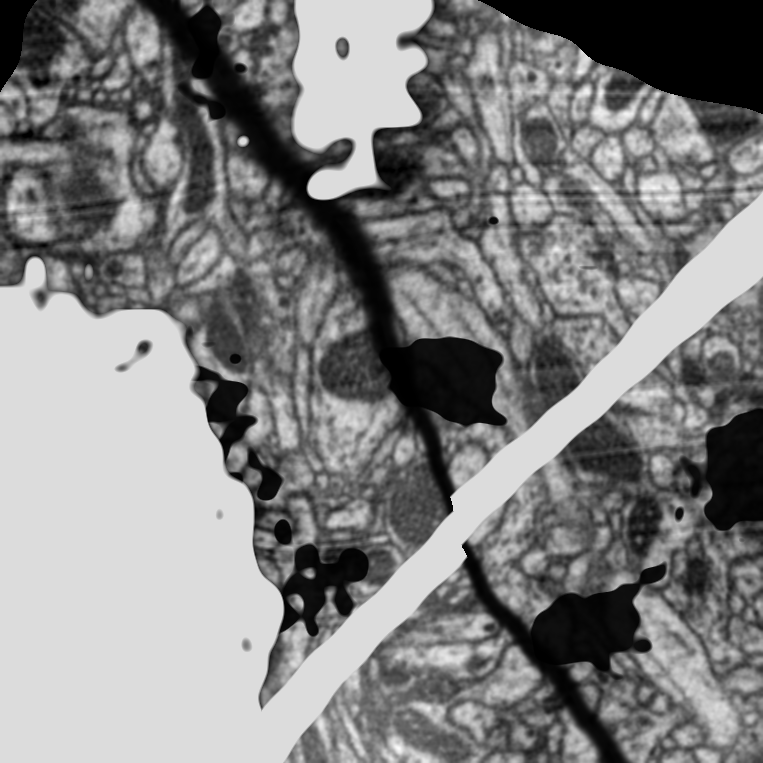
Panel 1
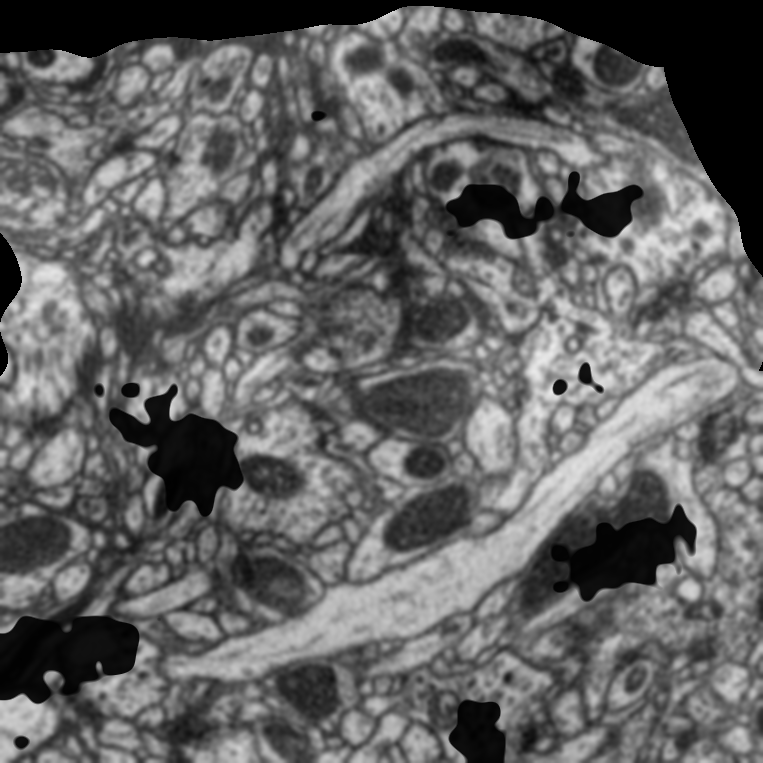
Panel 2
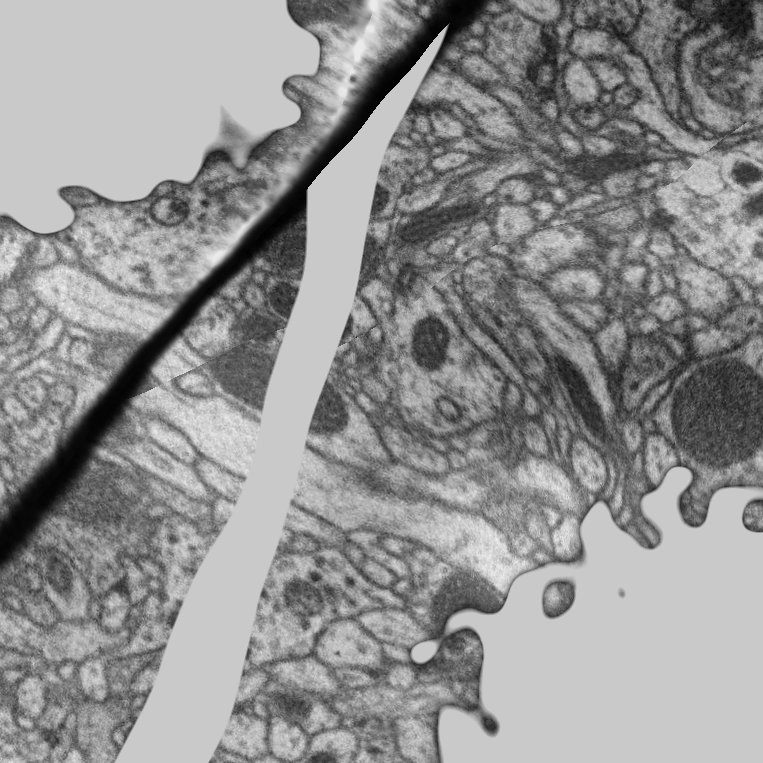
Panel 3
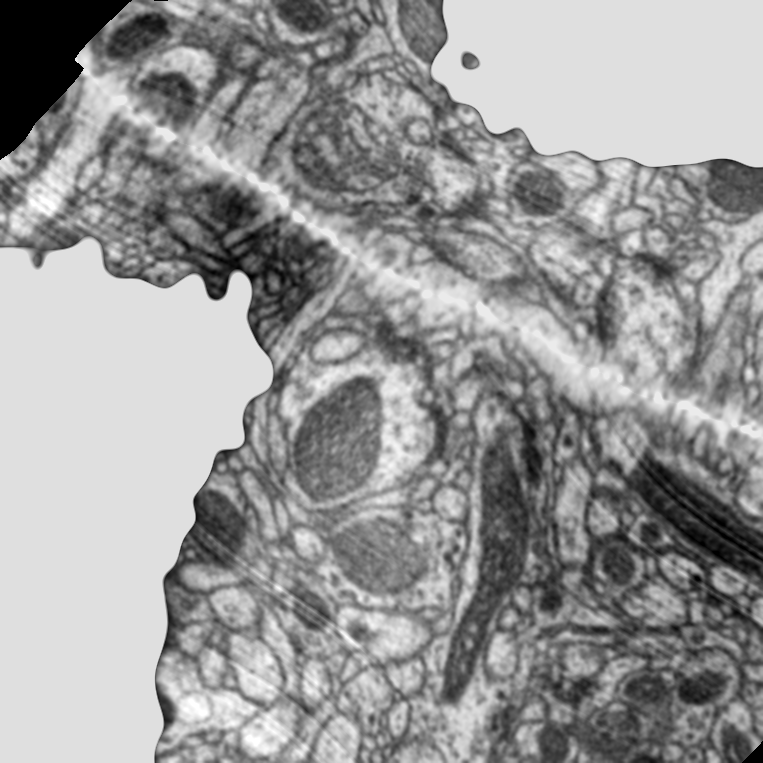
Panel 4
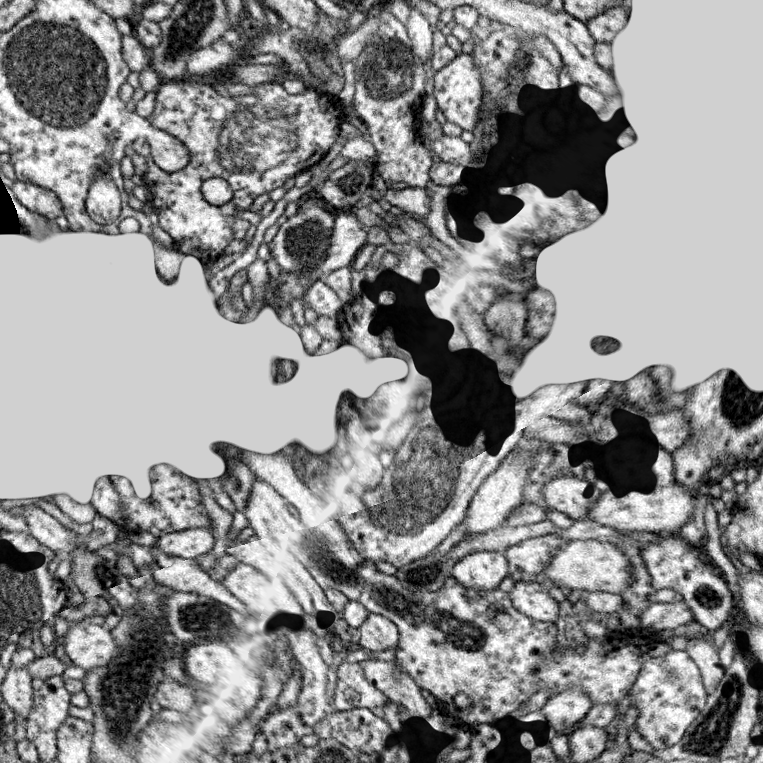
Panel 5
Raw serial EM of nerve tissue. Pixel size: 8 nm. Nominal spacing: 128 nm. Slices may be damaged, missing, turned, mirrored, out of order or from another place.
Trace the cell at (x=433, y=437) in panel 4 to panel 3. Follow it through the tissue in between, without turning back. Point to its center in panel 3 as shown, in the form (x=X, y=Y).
(x=425, y=347)

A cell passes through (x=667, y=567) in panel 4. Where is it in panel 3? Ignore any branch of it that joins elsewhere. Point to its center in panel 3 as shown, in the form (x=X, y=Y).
(x=286, y=741)

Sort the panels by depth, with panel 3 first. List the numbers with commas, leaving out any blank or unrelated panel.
3, 2, 1, 5, 4

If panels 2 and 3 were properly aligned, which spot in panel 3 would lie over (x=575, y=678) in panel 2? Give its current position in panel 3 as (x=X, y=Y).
(x=99, y=544)

